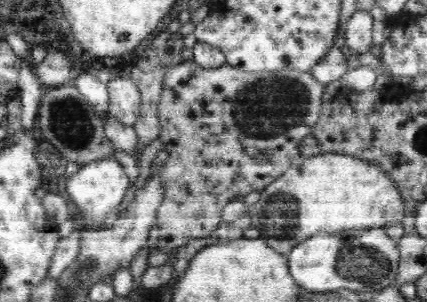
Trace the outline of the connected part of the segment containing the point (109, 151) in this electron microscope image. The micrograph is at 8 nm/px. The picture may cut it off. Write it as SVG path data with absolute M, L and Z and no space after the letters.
M71 83L44 87L36 126L38 137L51 142L66 161L83 166L89 162L114 158L116 146L106 137L102 120L79 89Z

